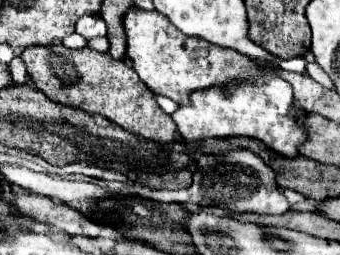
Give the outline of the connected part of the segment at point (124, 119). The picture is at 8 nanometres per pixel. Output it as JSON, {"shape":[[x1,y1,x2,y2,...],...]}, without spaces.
{"shape":[[31,45,25,47,19,57,27,65,27,73,35,87,51,101,93,115,103,115,105,119,121,125,125,131,157,143,177,141,177,125,167,113,163,113,147,85,133,69,129,69,123,61,113,59,109,53,91,51,89,47,67,49,65,45]]}

